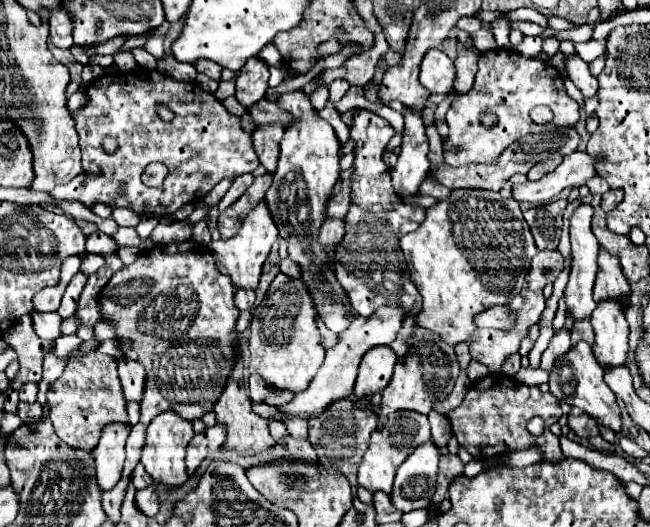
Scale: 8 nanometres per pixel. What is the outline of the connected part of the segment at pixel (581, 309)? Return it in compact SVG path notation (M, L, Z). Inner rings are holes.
M582 204L571 217L571 249L573 249L573 267L571 267L571 275L569 275L569 283L565 287L565 305L567 311L573 315L573 319L583 319L583 317L591 317L593 309L595 309L595 301L591 295L593 289L593 281L595 281L595 273L597 273L597 251L599 251L599 243L595 241L595 235L591 233L592 218L594 208L589 204Z

